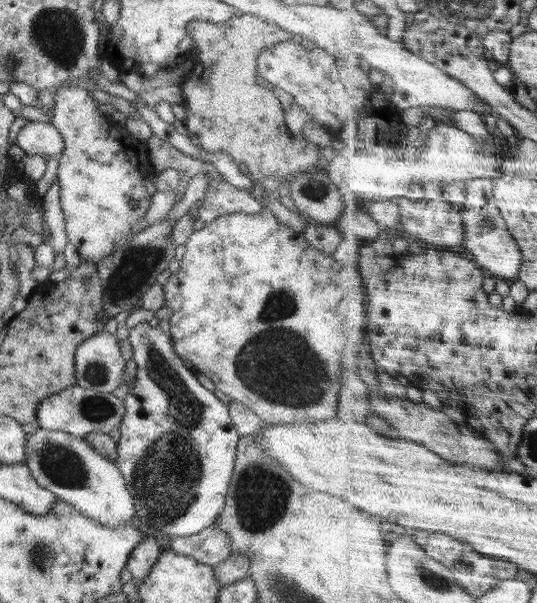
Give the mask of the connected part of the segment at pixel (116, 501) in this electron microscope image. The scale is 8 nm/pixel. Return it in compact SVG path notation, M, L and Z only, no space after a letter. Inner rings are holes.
M41 428L41 430L26 434L25 454L24 463L30 468L37 484L53 492L60 500L72 504L81 514L95 519L109 528L133 523L136 515L134 498L127 490L123 475L119 472L115 462L111 462L99 454L84 438L71 436L63 431Z

